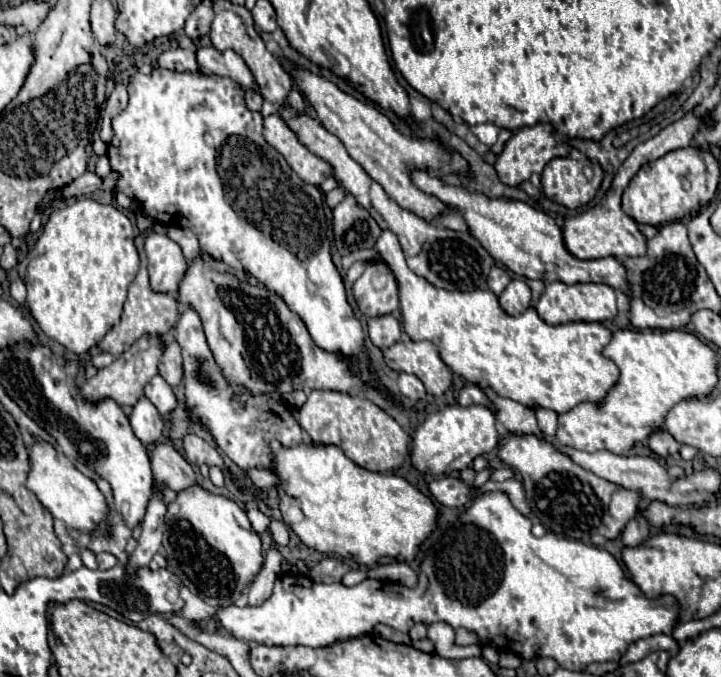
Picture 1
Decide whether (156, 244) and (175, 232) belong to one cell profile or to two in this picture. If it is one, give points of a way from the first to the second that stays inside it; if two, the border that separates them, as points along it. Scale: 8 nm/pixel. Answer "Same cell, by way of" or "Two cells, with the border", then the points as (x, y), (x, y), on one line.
Two cells, with the border (167, 234), (172, 241), (180, 245), (180, 249), (182, 249), (182, 253), (188, 262)

